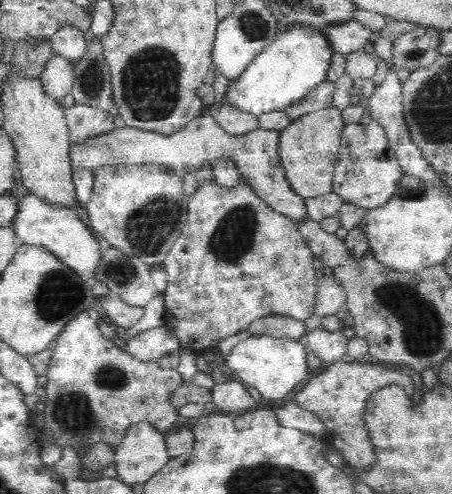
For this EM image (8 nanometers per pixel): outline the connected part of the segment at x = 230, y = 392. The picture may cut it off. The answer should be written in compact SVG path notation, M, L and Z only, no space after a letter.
M214 382L210 389L211 403L223 413L239 415L255 408L255 400L243 382Z

